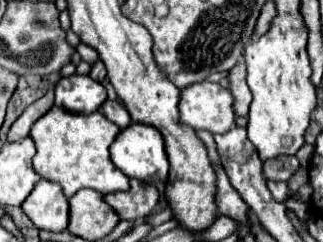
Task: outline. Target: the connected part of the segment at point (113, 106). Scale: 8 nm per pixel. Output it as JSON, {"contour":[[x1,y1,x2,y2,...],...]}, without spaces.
{"contour":[[107,100,107,102,103,104,103,114,105,114,113,124,117,124,121,130,131,124,131,116,129,116,129,112,125,110,125,106,123,106,121,102]]}

